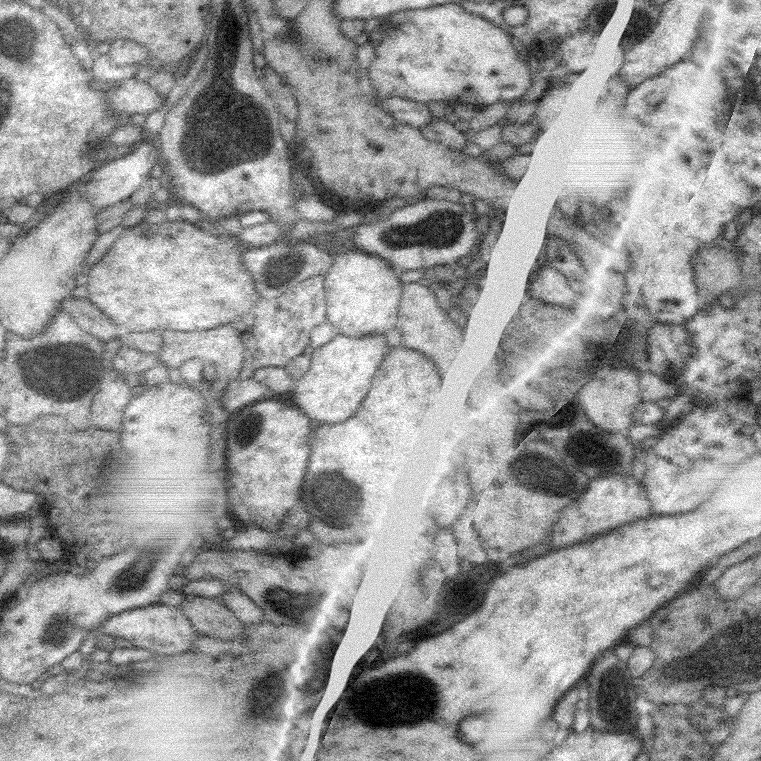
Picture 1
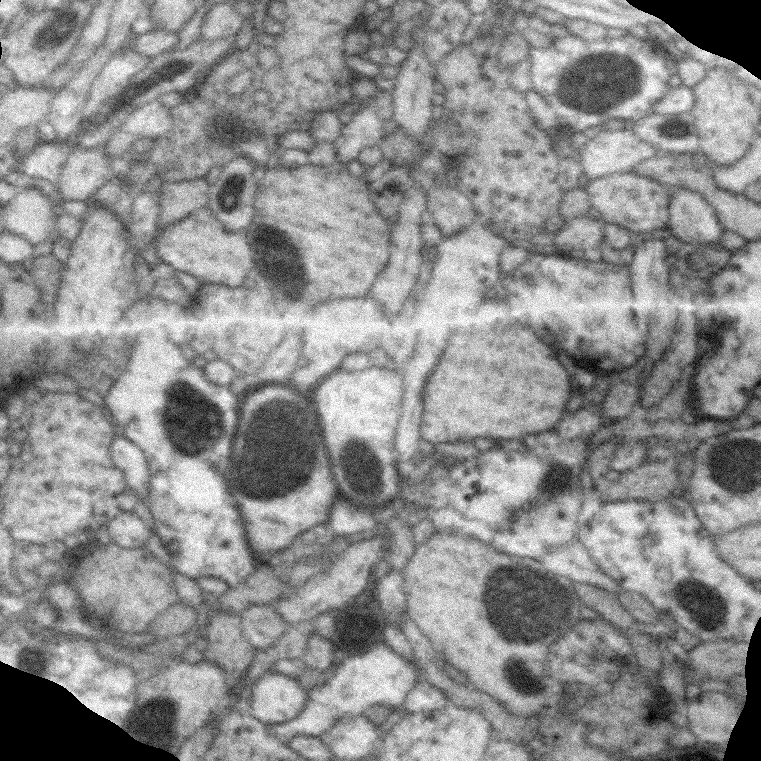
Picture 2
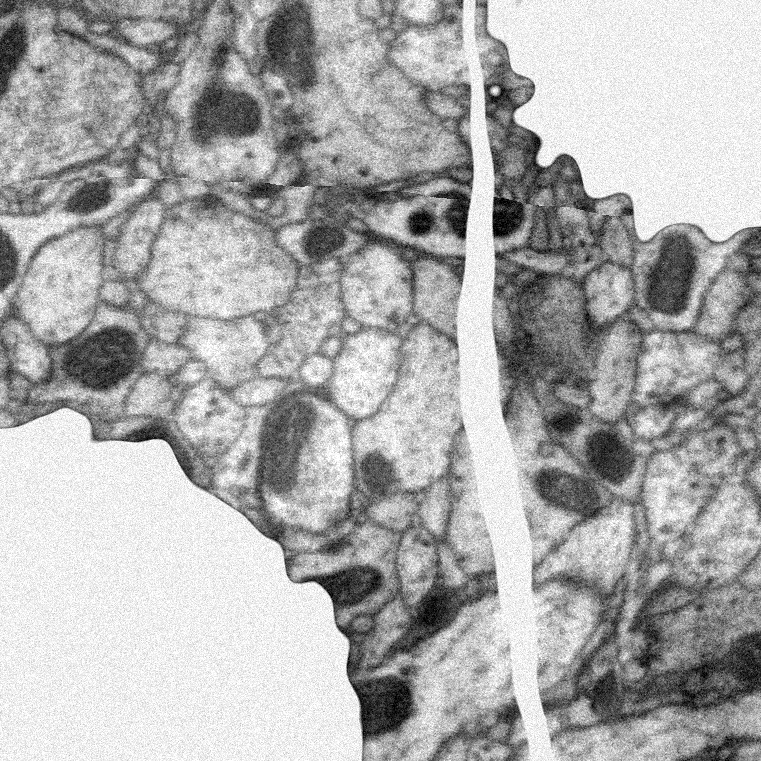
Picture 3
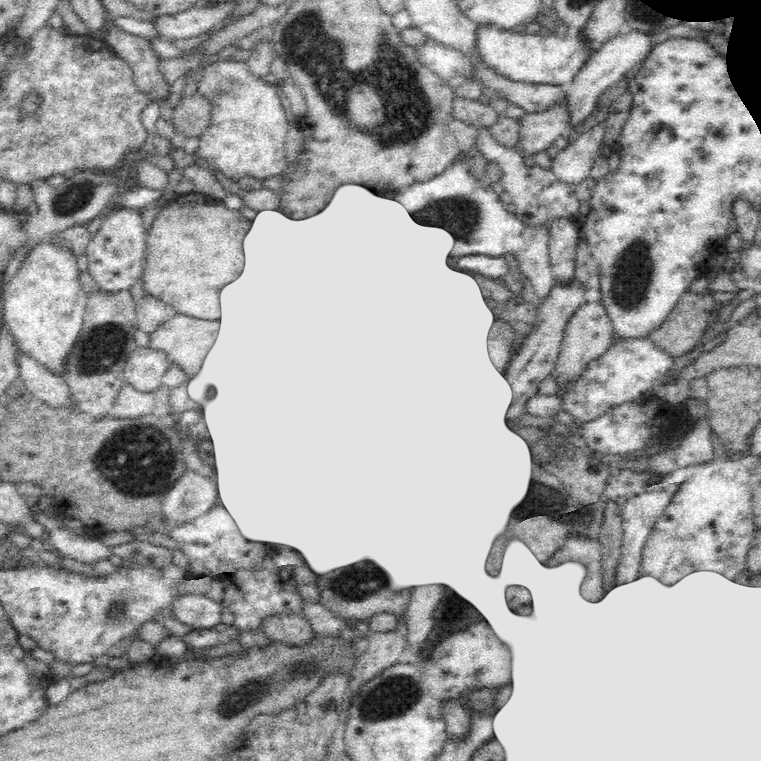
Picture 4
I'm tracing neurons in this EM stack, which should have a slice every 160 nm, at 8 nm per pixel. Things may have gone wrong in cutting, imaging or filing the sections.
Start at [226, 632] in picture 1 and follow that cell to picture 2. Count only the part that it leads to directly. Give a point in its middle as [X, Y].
[227, 649]

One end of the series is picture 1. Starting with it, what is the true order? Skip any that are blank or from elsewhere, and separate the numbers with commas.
1, 3, 4, 2

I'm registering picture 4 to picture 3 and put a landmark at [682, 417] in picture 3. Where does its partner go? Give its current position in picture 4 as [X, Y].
[633, 422]

